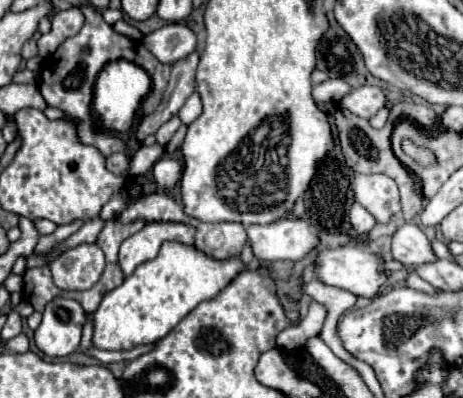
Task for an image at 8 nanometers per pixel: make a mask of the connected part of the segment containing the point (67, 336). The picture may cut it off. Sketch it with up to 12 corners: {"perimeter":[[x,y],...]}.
{"perimeter":[[55,298],[35,330],[51,356],[79,348],[87,314],[79,302]]}

